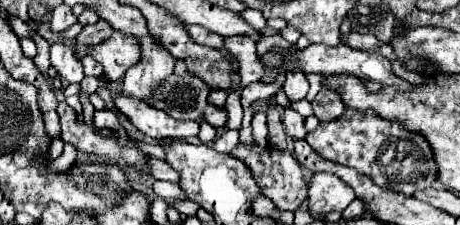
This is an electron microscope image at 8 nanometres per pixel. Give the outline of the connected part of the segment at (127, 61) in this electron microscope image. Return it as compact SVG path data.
M114 32L106 42L94 46L90 56L104 66L108 80L120 80L124 72L138 62L140 46L136 38L126 38L124 34Z

